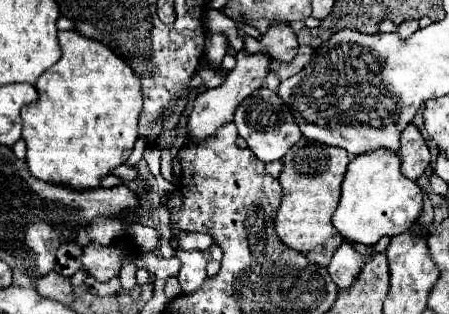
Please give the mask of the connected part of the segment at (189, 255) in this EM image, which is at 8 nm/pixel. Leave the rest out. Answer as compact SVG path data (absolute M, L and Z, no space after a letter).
M175 250L176 257L181 262L181 270L177 274L183 294L191 294L193 290L197 290L203 280L207 278L205 274L205 264L207 264L207 256L201 250Z

